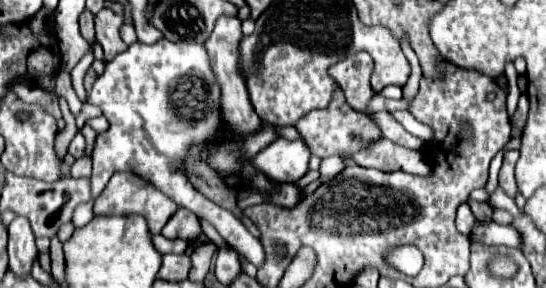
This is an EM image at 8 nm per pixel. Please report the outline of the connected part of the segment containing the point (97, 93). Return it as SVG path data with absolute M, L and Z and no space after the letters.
M162 38L150 46L142 42L128 46L126 52L106 64L104 74L96 78L86 96L86 102L98 106L110 122L110 128L98 134L92 152L92 198L106 188L114 172L136 172L162 188L182 208L192 210L196 216L206 216L238 254L258 266L264 262L260 240L254 238L244 222L230 210L224 210L202 196L180 168L190 144L202 146L202 140L212 140L220 134L222 122L218 120L218 100L220 88L214 84L202 44L170 42Z

